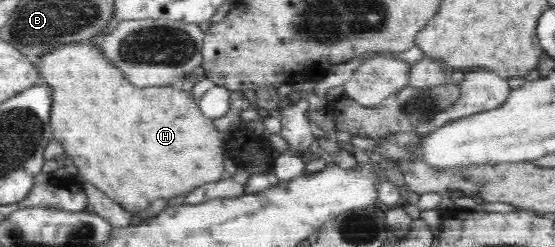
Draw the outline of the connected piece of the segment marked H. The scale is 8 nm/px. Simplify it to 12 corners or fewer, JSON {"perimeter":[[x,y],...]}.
{"perimeter":[[88,42],[33,59],[52,138],[124,210],[225,178],[213,119]]}

